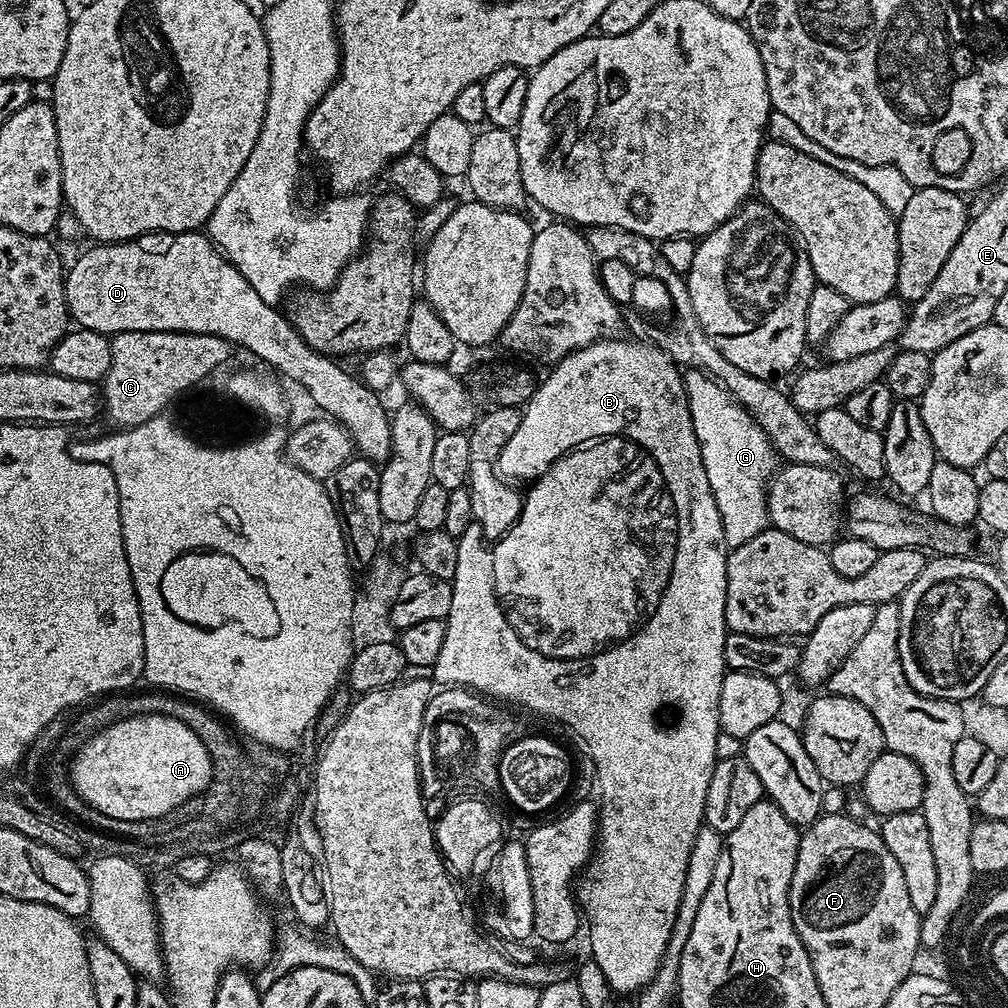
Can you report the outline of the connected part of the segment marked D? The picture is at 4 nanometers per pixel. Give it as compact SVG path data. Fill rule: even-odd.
M197 230L194 232L153 232L147 236L141 236L139 240L129 240L118 244L106 244L103 242L97 243L96 248L85 251L77 260L77 264L67 269L64 278L64 297L68 303L69 317L79 327L88 328L92 332L103 332L105 334L115 334L122 331L160 331L160 332L185 332L190 335L217 335L218 338L226 339L237 349L245 348L248 352L253 352L260 360L265 360L269 369L275 370L281 377L289 376L290 379L296 380L296 384L300 388L305 388L308 391L308 396L321 408L321 413L327 414L331 419L343 425L344 429L352 435L354 448L361 457L365 460L372 461L377 466L383 465L384 461L388 459L392 452L392 422L390 419L389 409L384 409L384 404L379 395L371 392L368 387L364 385L363 380L352 376L343 368L343 363L337 362L331 356L323 356L320 352L314 349L301 338L292 321L288 319L287 315L279 307L267 304L258 296L257 291L251 288L250 282L246 282L246 278L242 278L242 274L229 262L227 256L208 239L203 231Z

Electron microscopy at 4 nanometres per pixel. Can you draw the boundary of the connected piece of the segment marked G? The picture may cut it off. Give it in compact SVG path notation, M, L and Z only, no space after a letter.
M695 370L685 371L683 377L690 418L694 422L694 434L702 450L702 466L706 466L706 478L710 478L710 490L714 494L714 502L722 518L724 543L729 549L734 549L742 546L742 542L750 542L750 538L754 538L769 527L766 485L778 467L778 457L776 451L772 449L772 443L768 441L764 431L756 425L752 415L717 380L713 380L705 372Z

